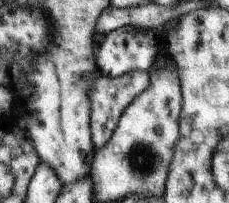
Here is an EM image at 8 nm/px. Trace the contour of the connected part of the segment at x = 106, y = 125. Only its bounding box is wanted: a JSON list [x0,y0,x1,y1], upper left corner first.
[87,71,149,150]

